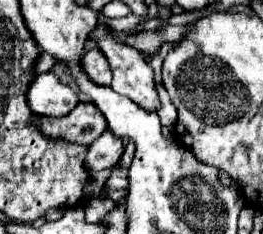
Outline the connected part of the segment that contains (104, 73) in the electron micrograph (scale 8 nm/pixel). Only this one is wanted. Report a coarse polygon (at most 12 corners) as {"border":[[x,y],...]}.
{"border":[[97,47],[83,55],[81,63],[89,79],[111,83],[109,63]]}

